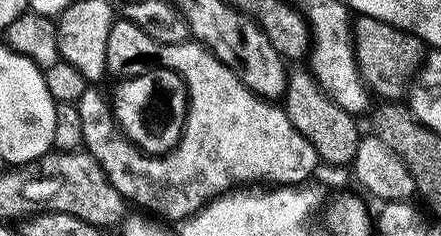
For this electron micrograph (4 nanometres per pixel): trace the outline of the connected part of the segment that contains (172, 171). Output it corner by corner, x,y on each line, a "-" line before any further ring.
118,17
111,24
111,33
107,35
106,71
110,75
132,76
143,74
154,68
173,70
185,82
189,93
189,115
185,118
185,131
181,133
179,144
168,154
154,160
144,154
130,138
121,131
117,124
117,117
113,115
112,105
87,106
79,105
79,124
83,127
82,147
86,154
90,154
103,168
107,180
125,197
126,203
135,205
142,211
156,216
161,220
178,218
184,220
192,218
198,210
207,205
207,198
201,194
212,195
213,186
217,192
229,192
234,188
249,188
254,184
272,184
279,186
299,186
310,181
309,178
319,167
319,159
315,148
311,148
311,140
291,124
284,105
276,101
261,98
227,64
220,62
213,53
201,43
187,41
183,44
159,44
135,28
131,20

